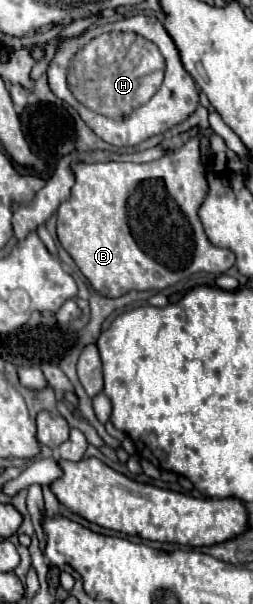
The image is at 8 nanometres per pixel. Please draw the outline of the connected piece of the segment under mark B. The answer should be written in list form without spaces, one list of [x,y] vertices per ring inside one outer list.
[[[190,138],[178,152],[154,162],[100,162],[76,164],[76,184],[66,202],[58,208],[58,240],[74,258],[92,288],[102,296],[118,298],[130,290],[162,290],[190,274],[210,272],[224,274],[234,266],[234,252],[214,246],[200,222],[198,210],[206,200],[208,182],[202,166],[198,138]]]

